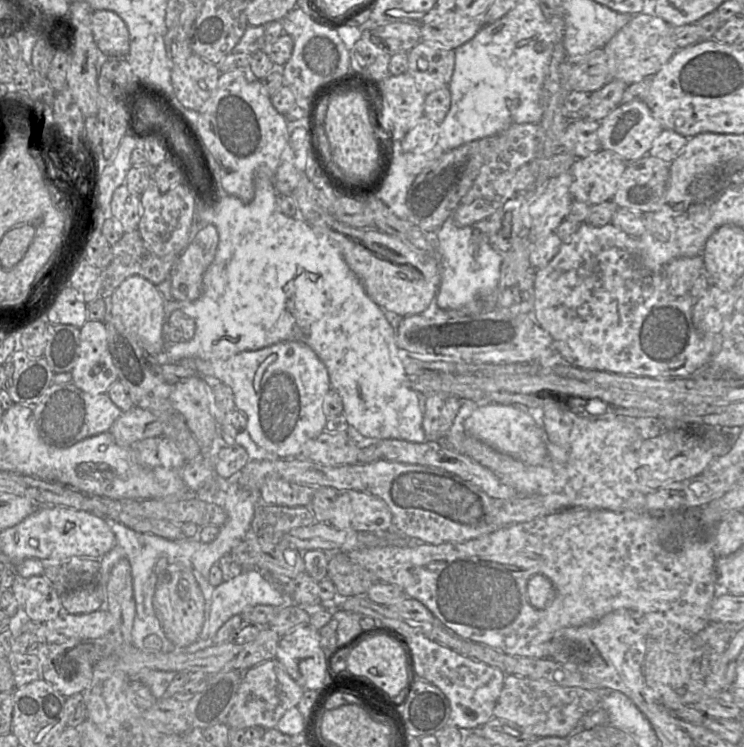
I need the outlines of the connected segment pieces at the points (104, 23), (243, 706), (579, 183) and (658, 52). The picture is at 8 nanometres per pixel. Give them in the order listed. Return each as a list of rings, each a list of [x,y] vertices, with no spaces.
[[[94,10],[92,33],[99,49],[108,56],[125,56],[130,48],[129,30],[124,20],[112,10]]]
[[[275,658],[266,660],[243,673],[236,701],[225,723],[229,728],[245,729],[250,726],[275,728],[282,715],[298,704],[303,692],[304,689],[290,677],[279,660]]]
[[[600,150],[577,159],[570,172],[573,181],[570,194],[573,201],[593,206],[613,198],[627,162],[608,150]]]
[[[640,13],[623,26],[603,47],[607,54],[608,67],[614,80],[621,80],[628,86],[646,78],[652,78],[675,54],[671,28],[656,15]]]

